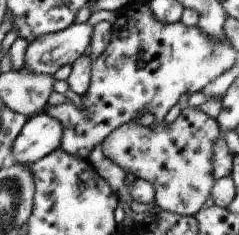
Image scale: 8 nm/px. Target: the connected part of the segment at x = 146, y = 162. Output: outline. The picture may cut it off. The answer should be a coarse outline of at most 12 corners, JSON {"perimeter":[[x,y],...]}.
{"perimeter":[[186,106],[100,145],[153,186],[157,208],[201,209],[215,182],[215,118]]}

